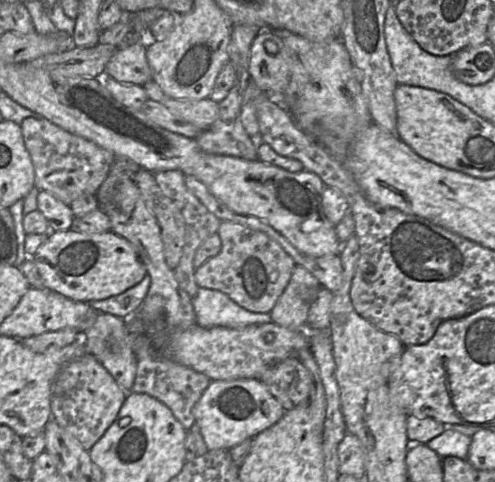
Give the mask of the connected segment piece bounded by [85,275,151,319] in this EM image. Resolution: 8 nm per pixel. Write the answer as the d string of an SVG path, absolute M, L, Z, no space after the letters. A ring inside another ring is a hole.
M146 275L140 283L119 295L105 300L94 300L85 303L99 312L126 319L140 308L148 293L150 283L151 278Z

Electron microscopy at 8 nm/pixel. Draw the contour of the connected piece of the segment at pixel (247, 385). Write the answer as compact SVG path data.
M256 378L211 380L193 407L195 423L200 427L208 451L231 449L278 422L285 409L267 386Z

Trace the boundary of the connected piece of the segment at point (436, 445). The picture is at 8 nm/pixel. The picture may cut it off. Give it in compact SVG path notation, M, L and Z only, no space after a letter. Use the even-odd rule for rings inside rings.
M445 425L446 429L426 445L435 451L441 458L448 456L466 460L472 436L478 429L465 425Z

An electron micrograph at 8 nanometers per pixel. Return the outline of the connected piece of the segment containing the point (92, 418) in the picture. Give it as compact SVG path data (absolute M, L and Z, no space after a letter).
M85 353L57 373L51 388L51 418L90 451L114 422L127 394L93 355Z

